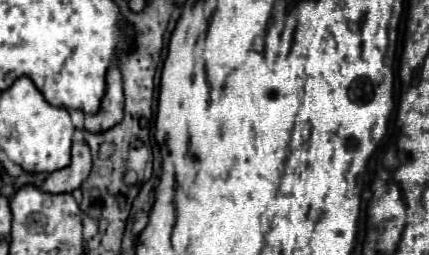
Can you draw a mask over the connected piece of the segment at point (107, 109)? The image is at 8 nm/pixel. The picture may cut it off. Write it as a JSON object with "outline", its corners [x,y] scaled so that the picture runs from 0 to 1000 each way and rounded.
{"outline":[[[263,255],[249,294],[249,365],[240,380],[235,427],[226,451],[203,451],[198,459],[198,506],[207,522],[240,522],[259,498],[268,498],[287,467],[287,325],[282,325],[282,286],[277,263]]]}

